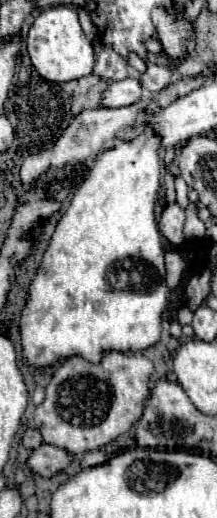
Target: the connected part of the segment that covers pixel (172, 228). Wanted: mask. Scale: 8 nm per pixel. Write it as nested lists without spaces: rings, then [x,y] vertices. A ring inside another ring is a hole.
[[[167,205],[161,219],[159,219],[159,229],[167,237],[169,243],[173,245],[183,245],[185,235],[183,235],[183,223],[185,223],[185,213],[183,209],[175,205]]]

